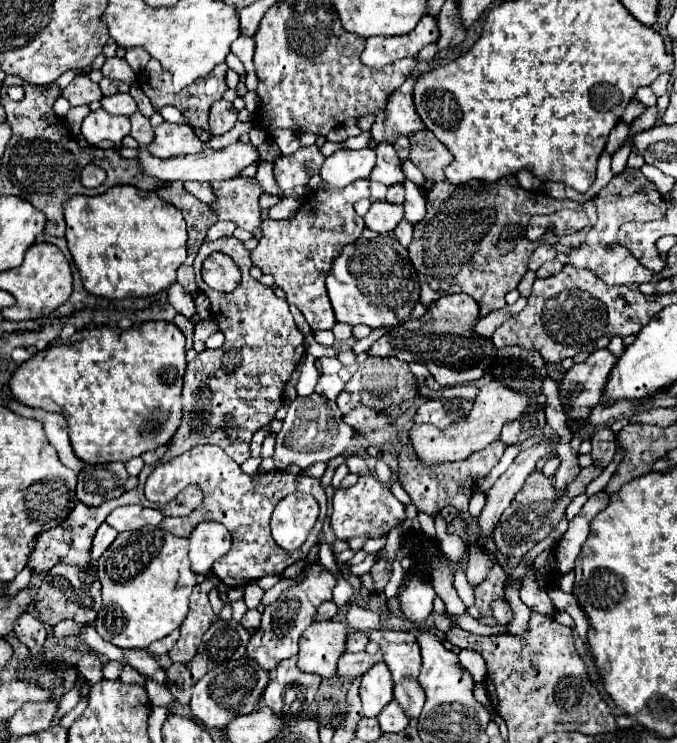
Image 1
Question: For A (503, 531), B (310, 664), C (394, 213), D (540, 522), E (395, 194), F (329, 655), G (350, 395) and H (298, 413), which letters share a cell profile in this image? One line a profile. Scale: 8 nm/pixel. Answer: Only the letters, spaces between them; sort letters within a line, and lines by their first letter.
A D
B F
C
E
G
H

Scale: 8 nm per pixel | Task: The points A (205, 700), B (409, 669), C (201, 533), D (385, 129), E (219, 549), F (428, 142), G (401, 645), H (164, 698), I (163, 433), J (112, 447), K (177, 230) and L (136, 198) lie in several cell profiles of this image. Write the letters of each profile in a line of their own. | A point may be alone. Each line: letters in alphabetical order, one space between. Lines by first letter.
A
B G
C E
D
F
H
I J
K L

